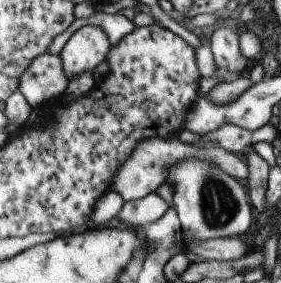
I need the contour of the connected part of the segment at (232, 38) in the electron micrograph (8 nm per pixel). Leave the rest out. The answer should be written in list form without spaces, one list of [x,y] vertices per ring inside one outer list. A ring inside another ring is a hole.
[[[228,21],[225,27],[217,27],[211,33],[211,38],[207,45],[213,54],[216,70],[211,77],[199,78],[197,86],[198,97],[206,97],[217,83],[237,75],[245,66],[245,59],[239,54],[238,33],[233,28],[232,22],[231,28]]]

